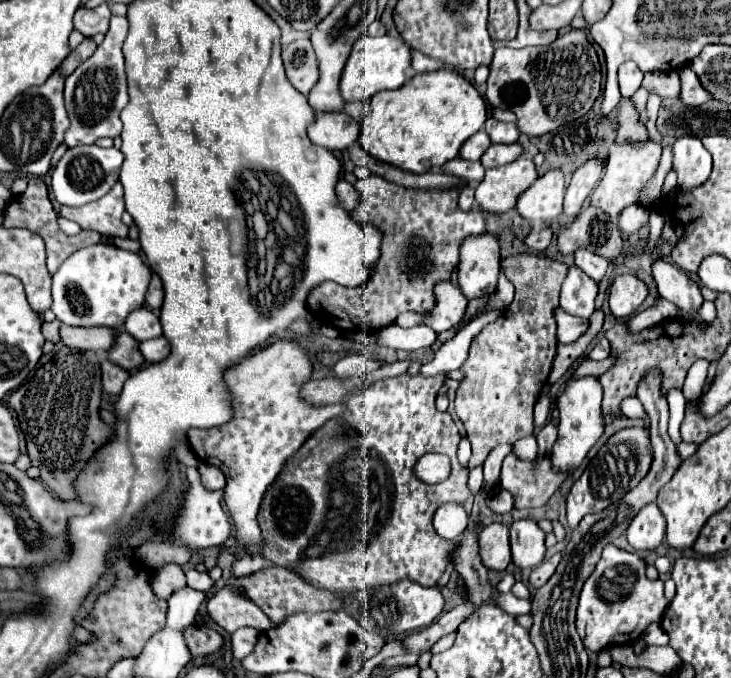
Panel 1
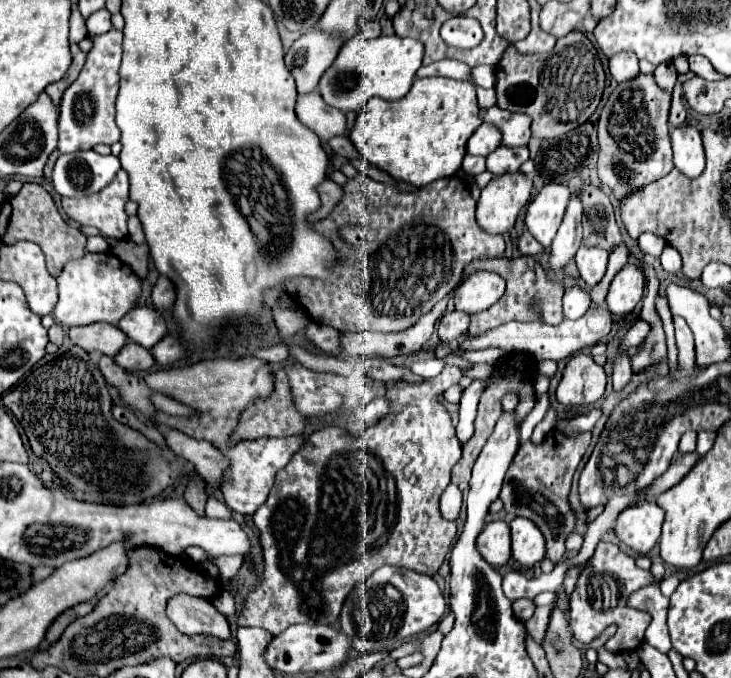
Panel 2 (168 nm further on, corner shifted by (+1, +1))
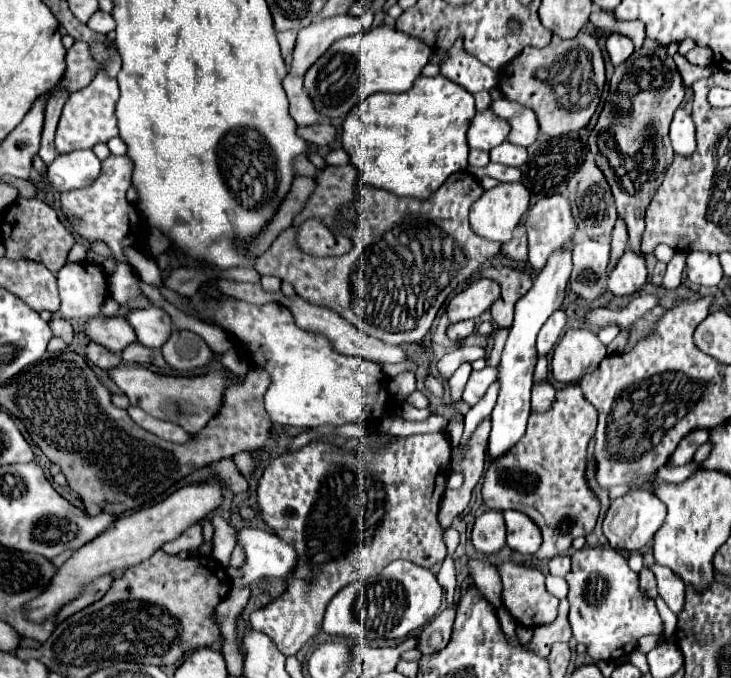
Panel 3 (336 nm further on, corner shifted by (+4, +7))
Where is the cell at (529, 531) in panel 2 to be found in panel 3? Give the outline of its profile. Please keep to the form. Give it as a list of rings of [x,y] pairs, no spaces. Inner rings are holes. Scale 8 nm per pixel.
[[[511,509],[503,513],[507,525],[507,545],[519,553],[535,553],[541,547],[541,531],[523,513],[513,513]]]

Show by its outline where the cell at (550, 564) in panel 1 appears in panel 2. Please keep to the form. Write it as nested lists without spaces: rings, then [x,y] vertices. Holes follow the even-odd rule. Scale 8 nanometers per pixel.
[[[552,429],[540,445],[532,445],[530,441],[524,443],[522,447],[518,447],[518,451],[516,451],[516,455],[514,455],[514,459],[508,467],[504,487],[502,487],[502,493],[500,493],[500,499],[504,501],[506,513],[520,515],[520,517],[526,517],[526,519],[534,521],[538,525],[538,529],[544,533],[546,553],[548,553],[548,557],[554,565],[562,561],[562,555],[566,551],[564,549],[564,537],[574,529],[574,519],[576,517],[568,507],[568,493],[570,493],[570,485],[572,485],[572,475],[574,475],[580,459],[584,457],[588,445],[590,445],[590,433],[580,433],[580,435],[570,437],[570,435],[566,435],[558,429]]]

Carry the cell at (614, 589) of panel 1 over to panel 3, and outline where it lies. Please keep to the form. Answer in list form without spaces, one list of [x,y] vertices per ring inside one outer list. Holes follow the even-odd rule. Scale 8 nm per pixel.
[[[581,549],[573,553],[573,567],[567,573],[569,585],[569,623],[577,643],[587,647],[593,661],[613,661],[629,655],[643,635],[663,637],[663,621],[655,601],[641,595],[639,577],[627,565],[627,559],[615,549]]]

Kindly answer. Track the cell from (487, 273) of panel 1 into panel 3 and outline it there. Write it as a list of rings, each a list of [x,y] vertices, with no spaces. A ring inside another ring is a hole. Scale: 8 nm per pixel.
[[[477,279],[465,291],[457,293],[447,305],[449,323],[475,319],[487,311],[499,297],[499,285],[491,279]]]

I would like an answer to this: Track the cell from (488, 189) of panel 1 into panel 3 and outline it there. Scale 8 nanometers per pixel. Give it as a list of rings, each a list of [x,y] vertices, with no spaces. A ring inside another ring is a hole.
[[[501,183],[485,191],[469,211],[471,229],[489,241],[507,243],[529,207],[529,191],[523,183]]]

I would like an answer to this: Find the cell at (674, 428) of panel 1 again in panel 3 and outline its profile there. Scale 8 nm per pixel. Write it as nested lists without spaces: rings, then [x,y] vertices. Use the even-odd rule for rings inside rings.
[[[695,429],[693,433],[689,433],[681,445],[675,449],[675,453],[671,455],[669,463],[671,465],[685,465],[685,463],[691,463],[693,461],[693,455],[695,451],[709,439],[709,431],[707,429]]]

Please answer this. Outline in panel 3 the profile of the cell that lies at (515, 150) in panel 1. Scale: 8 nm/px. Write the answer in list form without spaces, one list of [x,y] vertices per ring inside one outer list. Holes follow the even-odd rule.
[[[509,141],[493,147],[491,151],[491,161],[501,163],[501,165],[511,165],[511,167],[521,167],[527,161],[527,149],[513,145]]]

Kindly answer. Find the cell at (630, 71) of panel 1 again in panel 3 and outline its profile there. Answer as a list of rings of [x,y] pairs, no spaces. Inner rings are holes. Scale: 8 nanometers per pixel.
[[[613,33],[607,37],[607,45],[605,45],[609,57],[611,57],[611,63],[613,65],[621,65],[631,53],[633,53],[633,41],[625,35],[619,35],[619,33]]]

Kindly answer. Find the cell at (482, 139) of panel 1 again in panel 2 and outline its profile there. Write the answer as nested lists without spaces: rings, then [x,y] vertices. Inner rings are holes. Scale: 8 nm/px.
[[[484,123],[484,125],[480,125],[480,129],[478,129],[476,133],[472,133],[472,137],[468,139],[466,151],[468,151],[470,155],[482,155],[482,157],[486,157],[486,155],[492,153],[500,143],[502,143],[500,131],[498,131],[494,125]]]

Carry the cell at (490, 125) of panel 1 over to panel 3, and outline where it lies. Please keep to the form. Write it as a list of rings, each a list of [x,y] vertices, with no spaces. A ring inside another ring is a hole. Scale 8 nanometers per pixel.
[[[493,101],[491,109],[503,117],[505,121],[509,121],[511,125],[511,133],[509,133],[509,141],[517,143],[521,147],[529,147],[531,143],[535,143],[537,133],[539,133],[539,125],[537,125],[537,117],[531,109],[517,105],[513,101]]]

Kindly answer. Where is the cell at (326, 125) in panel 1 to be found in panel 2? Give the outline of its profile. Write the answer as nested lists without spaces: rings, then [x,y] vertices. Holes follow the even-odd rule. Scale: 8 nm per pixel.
[[[318,91],[298,95],[296,115],[308,129],[312,129],[320,137],[320,141],[328,141],[346,133],[346,115],[342,111],[336,111],[334,107],[328,107],[328,103],[320,99]]]

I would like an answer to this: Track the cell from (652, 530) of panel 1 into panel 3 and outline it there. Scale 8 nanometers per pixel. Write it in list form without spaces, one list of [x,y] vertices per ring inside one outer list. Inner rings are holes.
[[[631,491],[625,497],[619,497],[611,503],[605,521],[603,521],[603,535],[607,537],[609,545],[619,551],[639,551],[645,547],[653,535],[659,531],[659,525],[665,519],[665,505],[649,491]]]

